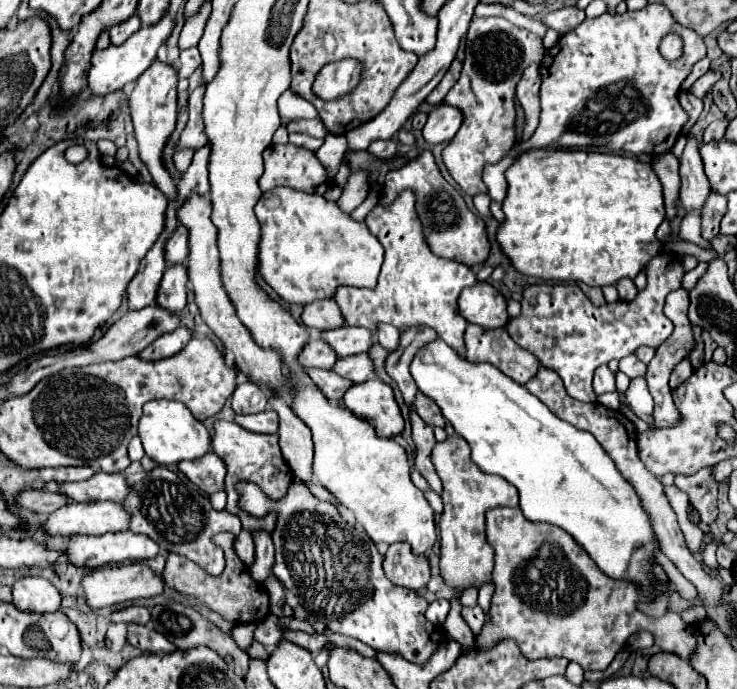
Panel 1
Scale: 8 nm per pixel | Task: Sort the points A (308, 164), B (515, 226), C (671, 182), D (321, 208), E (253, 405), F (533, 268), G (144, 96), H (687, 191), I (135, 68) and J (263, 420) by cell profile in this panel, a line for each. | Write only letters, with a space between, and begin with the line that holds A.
A
B F
C
D
E
G
H
I
J

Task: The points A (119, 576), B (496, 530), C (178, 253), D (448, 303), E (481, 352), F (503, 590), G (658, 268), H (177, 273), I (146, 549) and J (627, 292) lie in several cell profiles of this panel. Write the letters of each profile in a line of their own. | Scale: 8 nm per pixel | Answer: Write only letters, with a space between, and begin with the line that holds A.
A
B F
C
D
E
G
H
I
J

